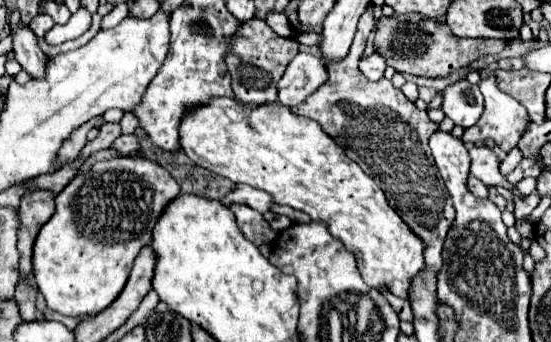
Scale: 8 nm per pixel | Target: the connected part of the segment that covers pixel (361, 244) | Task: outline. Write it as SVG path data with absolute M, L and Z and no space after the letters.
M212 98L210 104L190 110L180 124L180 146L186 156L194 164L218 176L268 192L276 204L286 204L294 210L306 212L312 220L326 222L330 234L342 240L344 246L356 256L362 280L370 288L386 288L394 296L408 300L412 278L426 266L424 242L410 232L408 224L388 204L384 192L358 168L356 162L348 160L342 148L332 142L332 138L326 136L326 132L314 120L296 116L278 102L252 110L248 108L250 106L242 106L232 98Z

